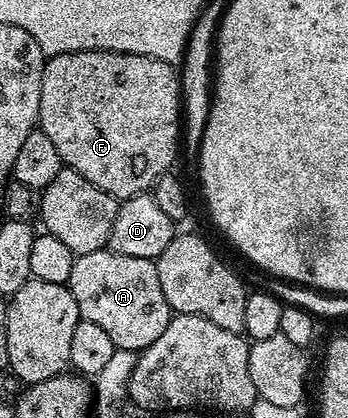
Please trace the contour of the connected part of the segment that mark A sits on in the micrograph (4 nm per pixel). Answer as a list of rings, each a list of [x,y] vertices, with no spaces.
[[[108,248],[79,254],[71,264],[67,285],[82,318],[104,328],[118,350],[146,350],[163,336],[163,328],[167,328],[171,311],[159,285],[154,259],[123,256]]]

